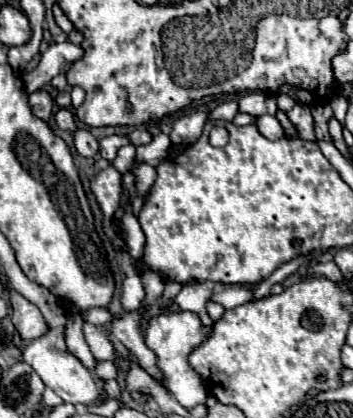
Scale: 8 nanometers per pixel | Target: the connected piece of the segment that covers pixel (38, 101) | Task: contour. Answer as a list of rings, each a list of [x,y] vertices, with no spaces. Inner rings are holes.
[[[37,89],[35,93],[29,95],[29,105],[35,117],[49,121],[49,117],[53,115],[53,97],[49,95],[47,89]]]

